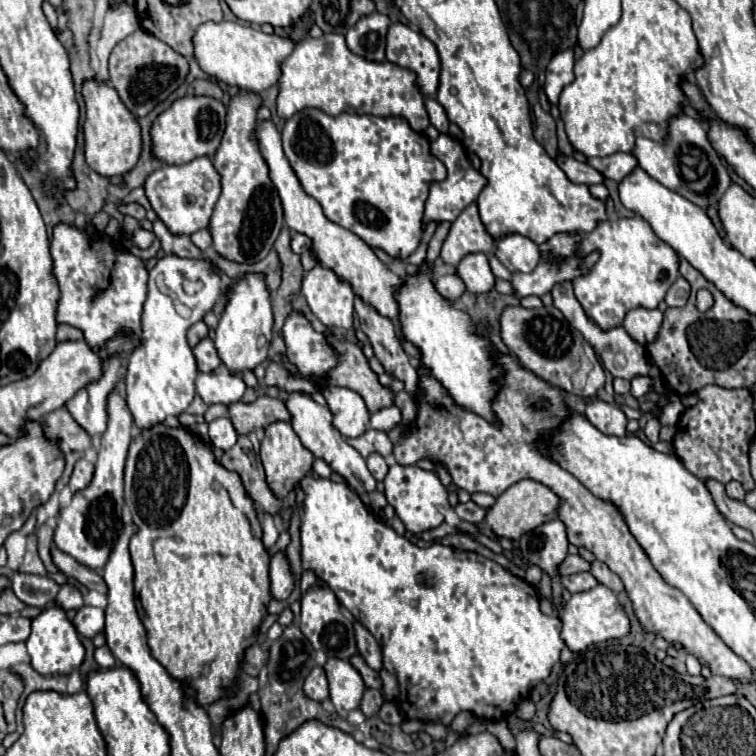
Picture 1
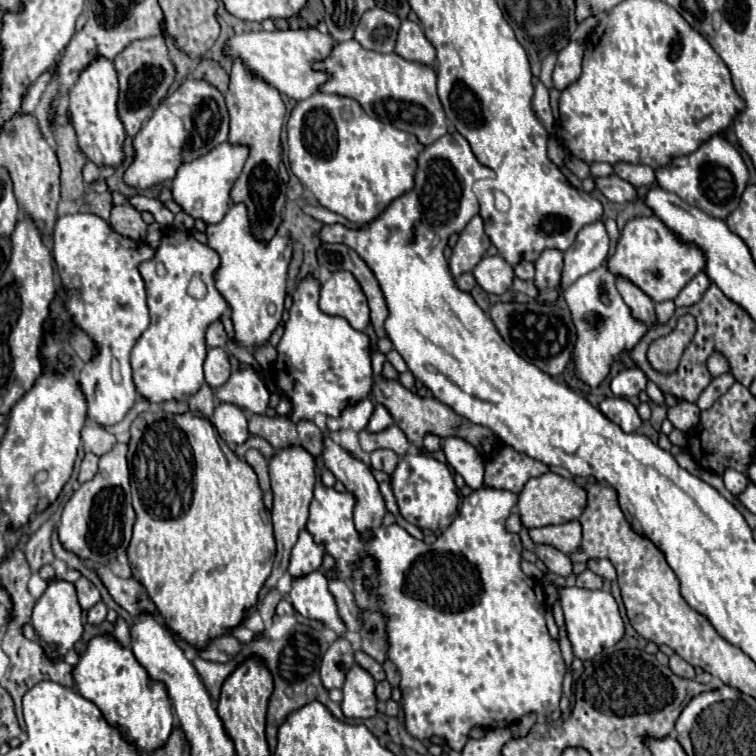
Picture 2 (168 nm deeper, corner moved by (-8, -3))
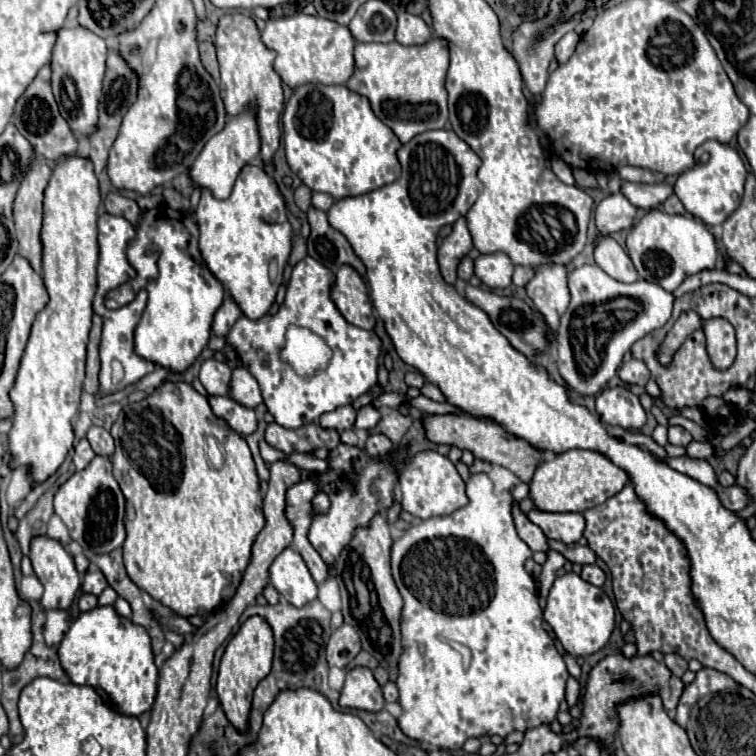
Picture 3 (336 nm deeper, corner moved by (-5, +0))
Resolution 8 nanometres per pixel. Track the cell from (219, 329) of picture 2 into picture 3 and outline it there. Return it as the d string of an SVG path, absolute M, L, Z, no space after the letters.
M227 297L223 301L223 305L219 307L219 311L215 313L215 319L213 319L213 329L211 333L215 337L225 337L229 333L229 329L235 325L237 317L241 317L241 311L239 307L235 305L235 301L231 297Z

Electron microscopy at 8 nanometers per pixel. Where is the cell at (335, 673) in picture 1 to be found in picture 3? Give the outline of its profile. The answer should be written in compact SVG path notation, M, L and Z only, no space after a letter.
M353 667L347 671L339 705L363 711L381 711L385 707L381 687L367 667Z

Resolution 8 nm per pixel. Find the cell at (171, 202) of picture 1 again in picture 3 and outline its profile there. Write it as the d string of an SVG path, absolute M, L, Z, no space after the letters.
M247 111L243 115L229 117L225 129L207 141L203 151L197 155L197 159L189 167L189 177L195 187L209 189L213 197L225 199L231 195L231 189L241 169L249 161L253 161L257 155L259 155L259 133L257 133L257 123L255 123L255 113Z

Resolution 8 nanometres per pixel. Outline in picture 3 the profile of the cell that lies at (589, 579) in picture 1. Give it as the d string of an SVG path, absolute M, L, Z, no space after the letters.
M585 565L581 571L581 577L595 587L601 587L605 583L605 573L597 565Z

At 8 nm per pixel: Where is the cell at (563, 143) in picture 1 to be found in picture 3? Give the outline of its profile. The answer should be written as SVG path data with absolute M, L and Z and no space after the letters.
M573 169L573 175L575 175L575 181L579 187L583 187L583 189L595 189L597 187L593 173L589 173L585 169Z

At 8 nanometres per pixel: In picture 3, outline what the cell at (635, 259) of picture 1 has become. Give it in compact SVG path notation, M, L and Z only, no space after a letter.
M651 209L649 213L645 213L641 217L641 221L637 225L633 225L633 229L627 235L627 253L629 253L629 257L633 257L633 265L641 279L653 281L669 293L673 293L685 277L699 273L703 269L713 269L717 263L717 255L719 255L713 233L701 221L697 221L691 215L669 215L661 209Z

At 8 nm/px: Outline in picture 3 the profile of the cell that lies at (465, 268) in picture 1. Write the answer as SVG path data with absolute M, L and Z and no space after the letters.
M505 253L481 255L475 259L475 275L491 289L505 289L511 285L513 263Z

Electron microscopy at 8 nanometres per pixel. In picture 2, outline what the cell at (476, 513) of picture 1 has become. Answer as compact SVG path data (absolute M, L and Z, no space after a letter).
M316 484L316 488L314 488L314 500L311 501L309 506L306 530L314 536L316 542L324 542L326 544L326 554L336 558L336 574L338 574L338 578L342 578L342 580L348 578L352 574L350 564L356 562L364 554L370 554L378 562L378 576L366 580L366 586L372 588L380 596L380 606L384 610L386 622L388 622L388 642L390 642L388 658L396 664L396 668L400 672L400 690L402 690L402 702L400 704L402 704L402 710L404 710L406 730L408 730L410 736L414 736L418 740L424 740L424 738L430 738L430 736L438 736L438 738L446 740L446 744L452 750L460 752L464 748L466 740L468 740L470 730L474 726L482 726L482 728L488 728L488 730L508 728L516 720L520 720L524 714L536 712L538 716L548 716L554 710L558 710L558 704L560 704L560 698L562 698L562 680L564 680L564 674L566 674L566 666L564 666L558 642L548 634L545 620L544 586L541 581L535 578L528 578L528 582L526 582L526 574L520 568L524 546L522 546L518 534L506 530L506 520L508 520L508 516L512 512L516 500L518 500L518 496L514 492L510 492L510 490L498 490L498 488L488 488L488 486L482 486L480 490L474 490L470 496L463 497L456 520L436 538L436 542L432 542L428 546L422 540L416 540L414 536L410 536L398 524L376 528L376 536L372 536L372 538L360 536L356 532L356 528L354 528L354 522L352 522L352 510L354 510L354 502L356 502L354 496L348 494L348 492L344 492L344 494L336 492L334 488L326 488L322 484Z

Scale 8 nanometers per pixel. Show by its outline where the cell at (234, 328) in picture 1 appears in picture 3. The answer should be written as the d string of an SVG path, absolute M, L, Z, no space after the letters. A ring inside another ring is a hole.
M245 165L239 173L231 195L223 201L215 199L209 191L201 191L201 201L197 207L197 225L199 225L199 251L209 267L209 271L223 283L227 293L237 301L239 309L251 321L257 321L269 313L275 303L277 289L283 281L283 269L287 265L291 253L291 225L285 217L285 203L273 179L255 165ZM277 213L277 219L272 221L271 215ZM273 265L273 267L271 267Z

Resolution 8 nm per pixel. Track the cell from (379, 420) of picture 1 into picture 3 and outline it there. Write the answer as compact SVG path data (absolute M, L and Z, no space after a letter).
M375 405L361 407L361 409L357 411L355 429L363 429L363 431L367 431L367 429L373 429L373 427L379 423L379 419L381 419L381 413L379 413L379 409L377 409Z

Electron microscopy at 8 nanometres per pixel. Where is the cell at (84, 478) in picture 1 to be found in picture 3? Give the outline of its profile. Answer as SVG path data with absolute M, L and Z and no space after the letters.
M81 439L81 441L75 445L75 455L73 455L73 463L75 463L77 471L85 469L85 467L93 461L93 457L95 457L95 451L91 449L89 441L87 441L87 439Z

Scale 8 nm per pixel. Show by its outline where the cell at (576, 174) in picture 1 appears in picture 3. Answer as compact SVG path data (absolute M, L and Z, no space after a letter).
M621 181L621 195L625 195L629 199L631 205L649 211L651 207L661 205L671 193L673 193L673 185L665 185L665 183L655 183L655 185L643 185L643 183L631 183L631 181Z

